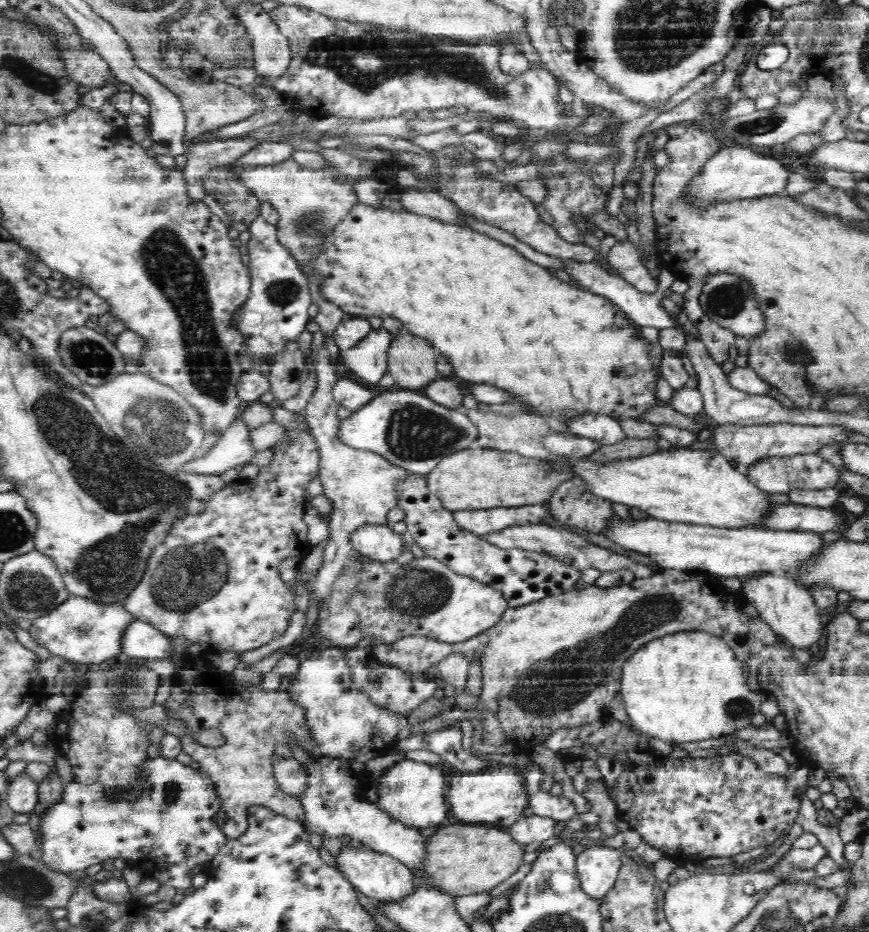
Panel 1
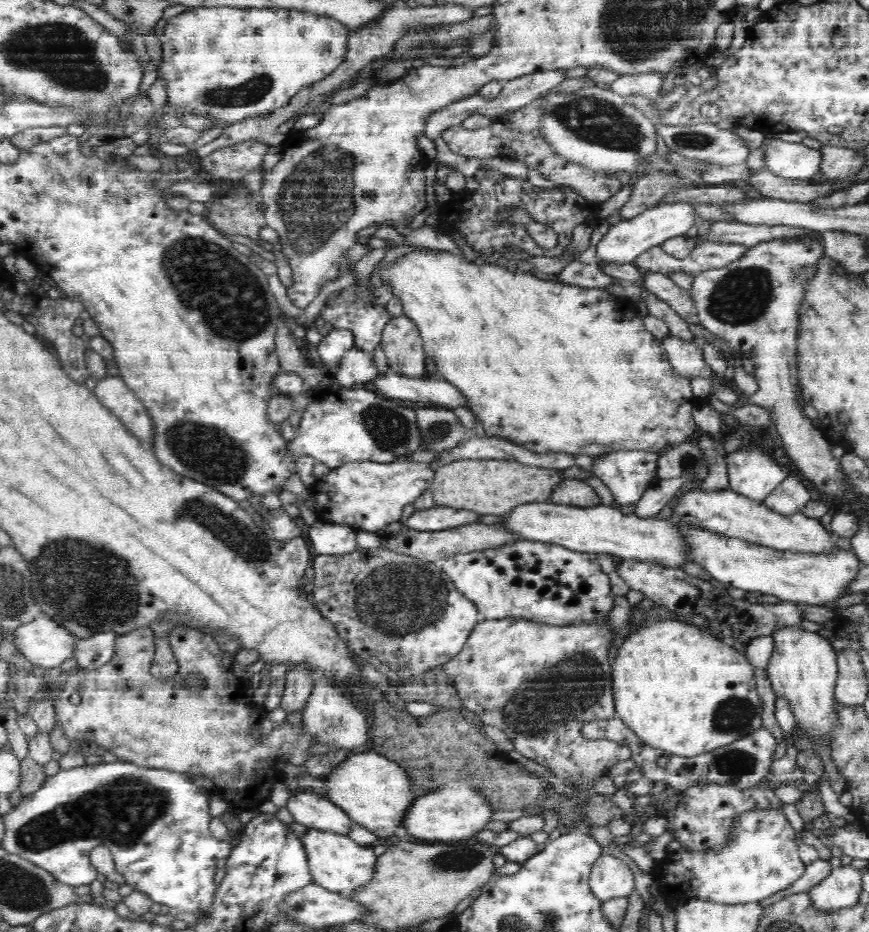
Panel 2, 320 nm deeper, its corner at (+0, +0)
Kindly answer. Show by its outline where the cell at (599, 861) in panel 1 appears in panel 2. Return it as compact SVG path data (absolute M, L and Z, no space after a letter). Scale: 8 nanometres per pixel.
M600 854L590 870L589 885L601 901L620 895L628 895L634 889L632 869L611 854Z

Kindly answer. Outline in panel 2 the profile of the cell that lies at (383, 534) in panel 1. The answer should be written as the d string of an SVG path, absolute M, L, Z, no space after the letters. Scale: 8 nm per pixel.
M319 519L311 526L308 538L316 555L340 557L360 549L357 533L358 530L353 527Z

